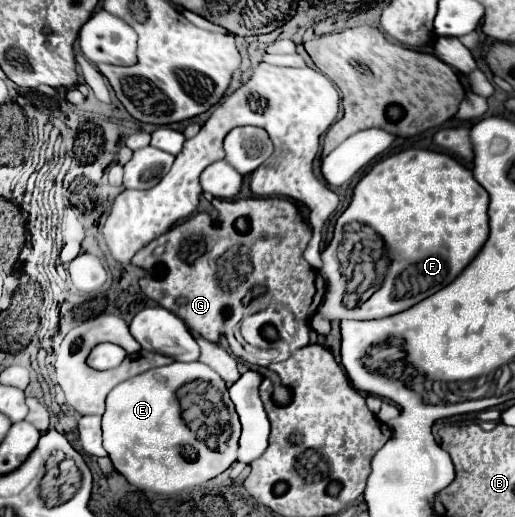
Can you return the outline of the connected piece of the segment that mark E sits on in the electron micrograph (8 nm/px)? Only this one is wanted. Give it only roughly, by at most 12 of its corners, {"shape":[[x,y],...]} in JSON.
{"shape":[[199,361],[149,369],[107,395],[103,447],[137,489],[181,493],[237,459],[211,451],[175,391],[223,379]]}

